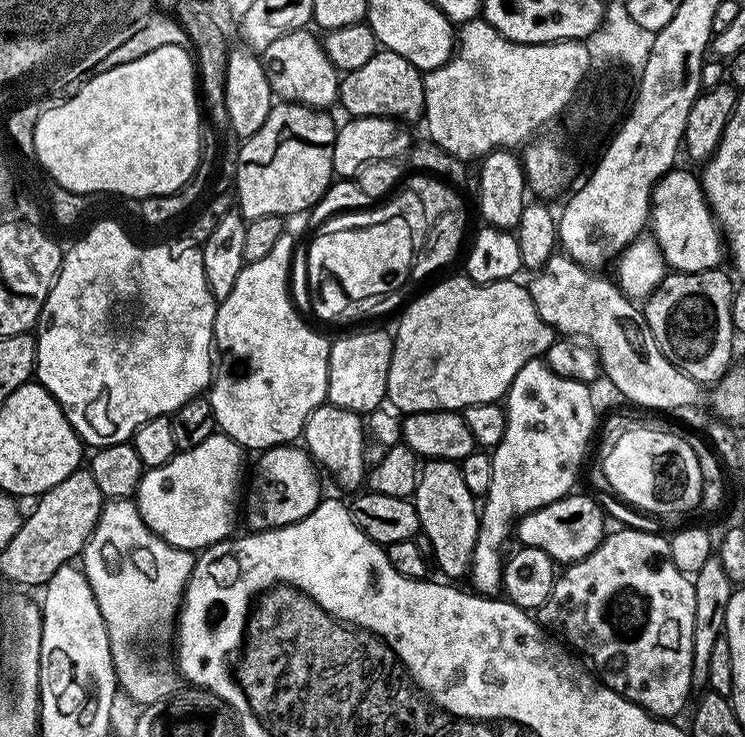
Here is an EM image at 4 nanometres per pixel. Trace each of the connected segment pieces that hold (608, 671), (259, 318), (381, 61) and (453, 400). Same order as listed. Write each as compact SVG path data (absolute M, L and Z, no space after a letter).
M640 528L609 531L598 550L577 564L567 565L557 575L550 598L535 609L534 616L541 628L553 633L561 632L565 636L563 639L581 657L588 656L587 663L607 688L613 688L620 696L642 706L653 716L676 718L683 710L688 694L693 691L691 660L694 650L695 586L685 573L678 570L678 566L674 566L665 537L660 537L656 532L643 532Z
M292 234L278 238L278 243L266 258L245 264L242 274L238 274L238 282L234 282L234 290L230 290L230 298L216 305L212 334L215 347L224 351L224 357L221 360L219 357L206 399L214 410L217 429L245 450L278 448L299 441L304 435L306 418L310 418L318 405L328 399L329 337L319 336L296 313L288 297L288 275L292 272L292 251L295 248L296 240Z
M380 50L374 58L370 58L370 62L358 66L358 70L343 73L338 104L352 118L390 116L393 120L419 121L424 114L424 77L419 68L406 62L406 58Z
M459 275L452 276L449 280L434 285L429 292L424 292L417 300L410 301L408 309L401 314L400 321L396 324L396 332L394 331L392 341L386 400L389 405L392 403L400 411L400 414L409 412L454 412L468 408L471 404L495 404L503 401L504 397L508 395L508 387L514 382L514 374L518 374L518 370L522 370L522 366L526 366L526 362L541 359L548 353L550 346L558 338L556 329L551 328L546 322L542 322L542 318L532 301L532 296L523 283L521 285L516 284L515 279L510 279L490 282L489 284L475 284L473 280L468 279L467 275Z

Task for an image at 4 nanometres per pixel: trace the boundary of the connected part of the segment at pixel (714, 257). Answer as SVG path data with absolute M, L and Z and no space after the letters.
M681 166L673 167L652 187L650 235L664 255L665 265L678 272L705 272L720 268L726 260L726 241L712 208L704 197L701 181Z

